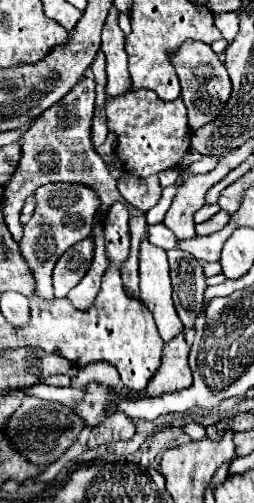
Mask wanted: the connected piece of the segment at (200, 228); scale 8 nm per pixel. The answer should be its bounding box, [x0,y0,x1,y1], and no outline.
[197,210,231,236]

